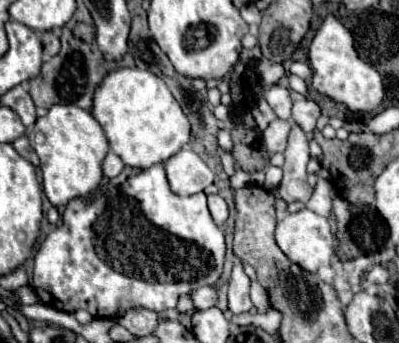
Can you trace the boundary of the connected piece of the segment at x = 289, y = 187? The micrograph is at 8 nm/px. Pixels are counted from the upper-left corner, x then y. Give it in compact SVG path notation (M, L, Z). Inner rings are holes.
M292 121L292 131L290 131L290 137L288 137L288 147L284 151L286 155L286 163L284 163L284 179L282 183L278 185L278 191L276 195L282 197L286 203L292 203L292 201L302 201L306 203L312 195L312 187L308 185L306 181L306 163L310 159L310 153L308 153L308 139L306 139L306 133L300 129L300 125L294 125Z

